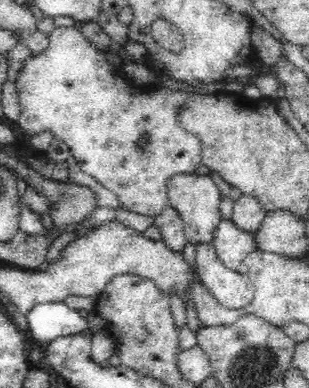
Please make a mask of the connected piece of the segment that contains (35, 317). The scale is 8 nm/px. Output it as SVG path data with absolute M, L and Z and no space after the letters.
M37 304L27 314L25 320L29 324L29 340L33 348L45 350L51 342L65 336L79 336L79 332L89 330L89 322L65 306L59 304Z

